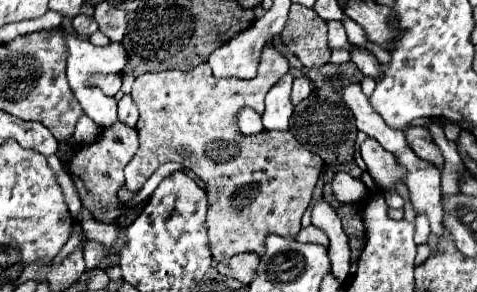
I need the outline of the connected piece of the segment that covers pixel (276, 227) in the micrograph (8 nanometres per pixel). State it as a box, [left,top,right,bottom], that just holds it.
[125,46,323,262]

